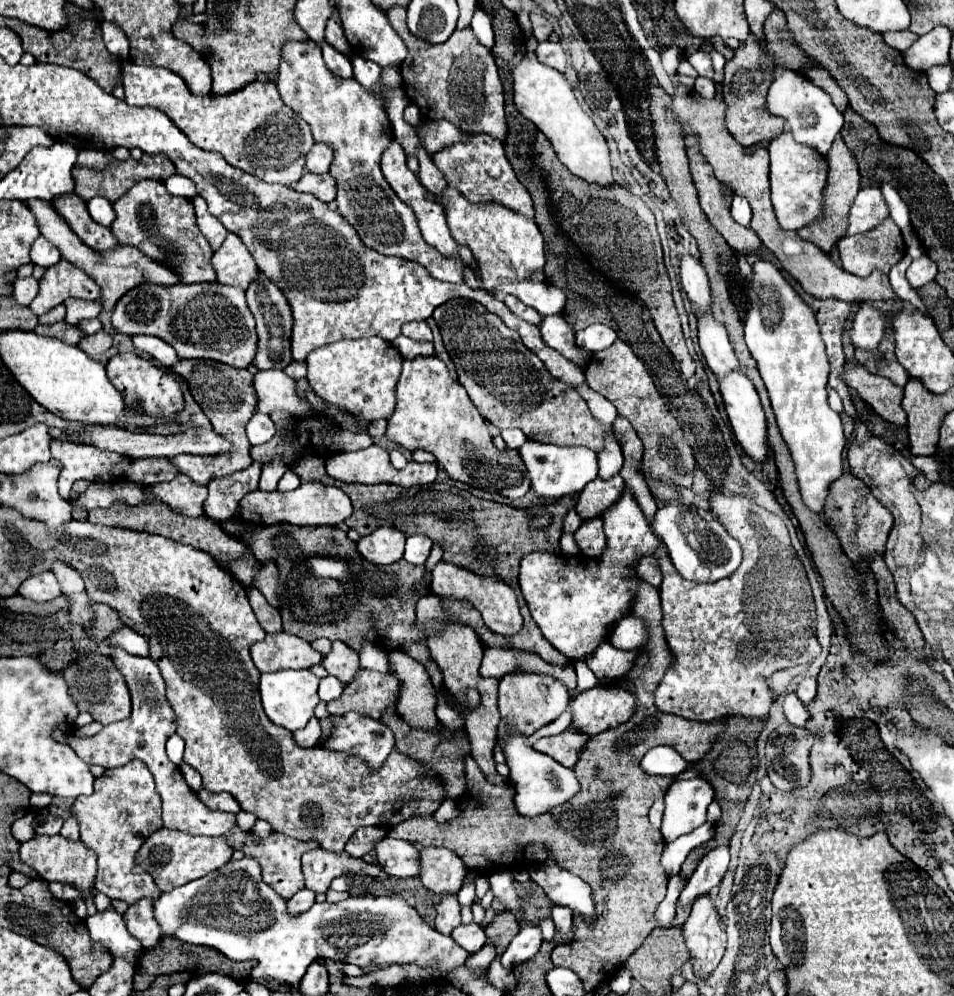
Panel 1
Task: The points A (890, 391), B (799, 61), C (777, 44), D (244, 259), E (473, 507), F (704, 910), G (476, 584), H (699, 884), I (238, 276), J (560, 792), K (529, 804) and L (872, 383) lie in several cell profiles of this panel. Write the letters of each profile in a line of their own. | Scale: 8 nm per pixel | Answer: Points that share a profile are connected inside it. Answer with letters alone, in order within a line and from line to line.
A L
B C
D I
E
F
G
H
J K

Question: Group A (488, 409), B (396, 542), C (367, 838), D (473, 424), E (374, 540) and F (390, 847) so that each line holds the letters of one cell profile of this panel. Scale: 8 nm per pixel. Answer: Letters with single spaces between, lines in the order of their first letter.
A
B E
C
D
F

